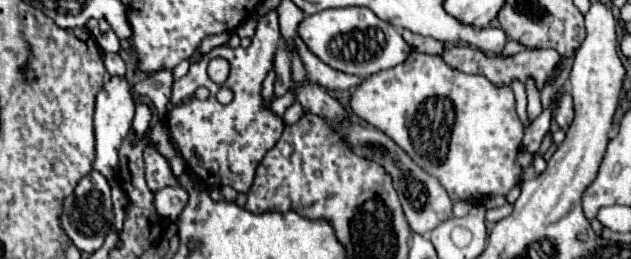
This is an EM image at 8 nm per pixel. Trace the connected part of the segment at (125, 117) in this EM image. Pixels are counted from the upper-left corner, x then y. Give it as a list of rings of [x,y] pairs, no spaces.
[[[111,76],[103,88],[97,94],[95,100],[95,162],[93,168],[99,170],[105,178],[107,178],[111,186],[111,196],[113,201],[114,212],[114,231],[117,230],[117,242],[119,240],[119,233],[123,229],[125,210],[129,199],[127,194],[123,192],[118,182],[115,179],[115,172],[117,172],[117,164],[119,164],[119,148],[123,138],[127,136],[127,132],[131,130],[131,122],[133,122],[133,114],[135,114],[135,102],[133,102],[133,94],[131,94],[131,84],[127,82],[125,76]]]

